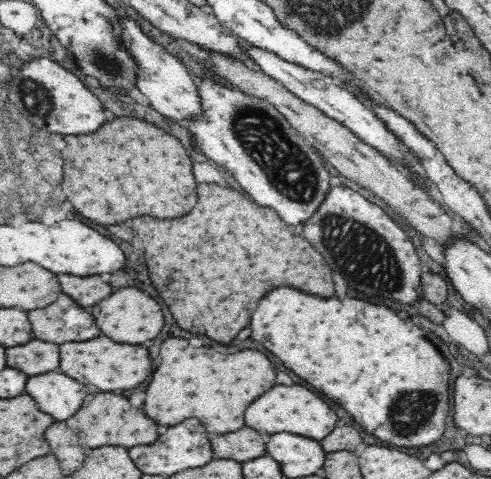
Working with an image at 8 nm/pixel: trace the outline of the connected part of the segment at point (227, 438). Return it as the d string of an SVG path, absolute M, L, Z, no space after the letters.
M241 428L233 434L221 434L209 438L217 458L233 458L237 462L245 462L265 454L265 440L253 428Z

